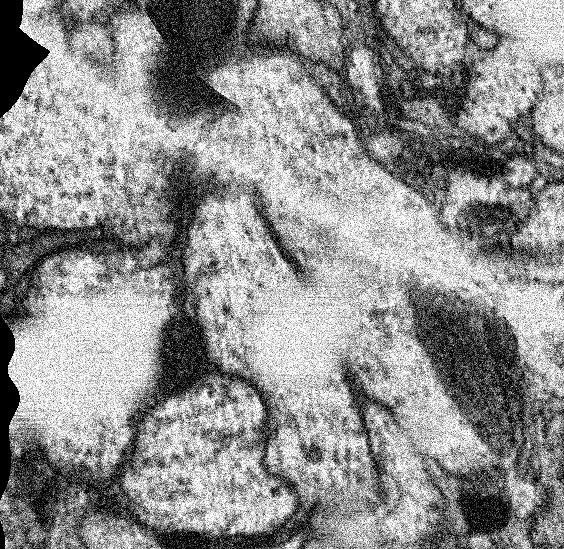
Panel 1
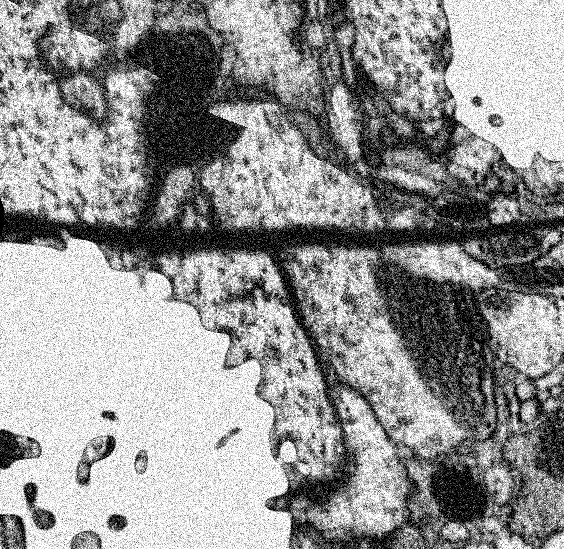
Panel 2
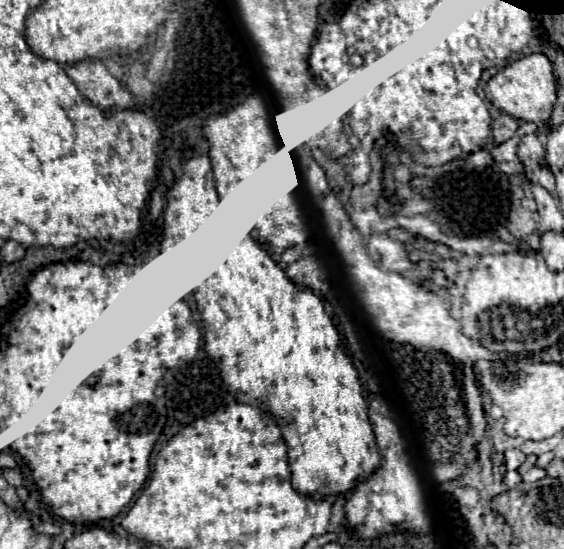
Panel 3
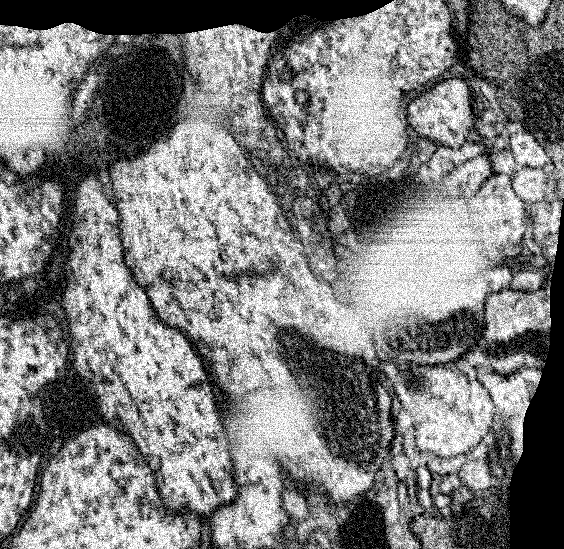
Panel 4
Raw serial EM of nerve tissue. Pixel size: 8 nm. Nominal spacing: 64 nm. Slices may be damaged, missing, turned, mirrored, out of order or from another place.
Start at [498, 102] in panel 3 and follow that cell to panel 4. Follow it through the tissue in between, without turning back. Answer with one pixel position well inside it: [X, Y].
[444, 114]

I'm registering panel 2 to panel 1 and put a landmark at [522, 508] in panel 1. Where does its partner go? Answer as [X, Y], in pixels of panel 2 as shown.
[499, 496]

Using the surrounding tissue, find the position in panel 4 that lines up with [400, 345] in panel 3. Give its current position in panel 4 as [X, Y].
[329, 353]

